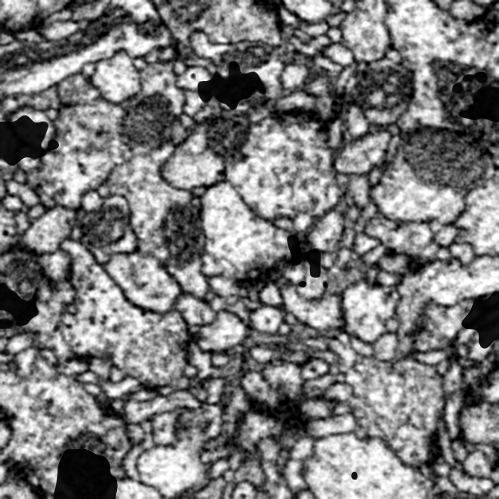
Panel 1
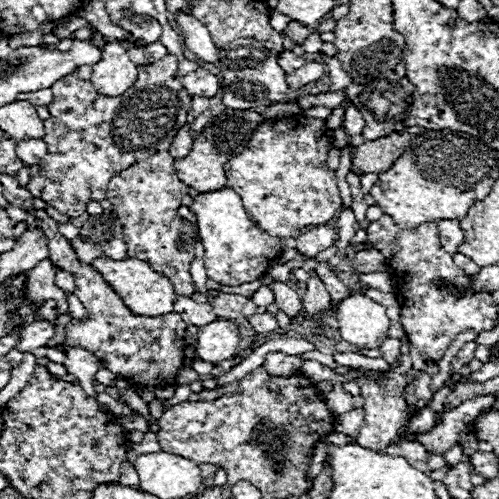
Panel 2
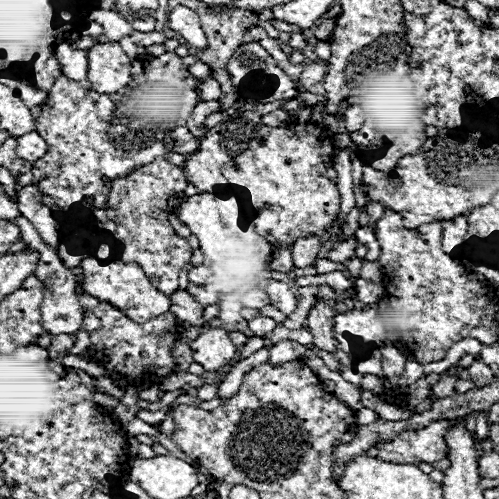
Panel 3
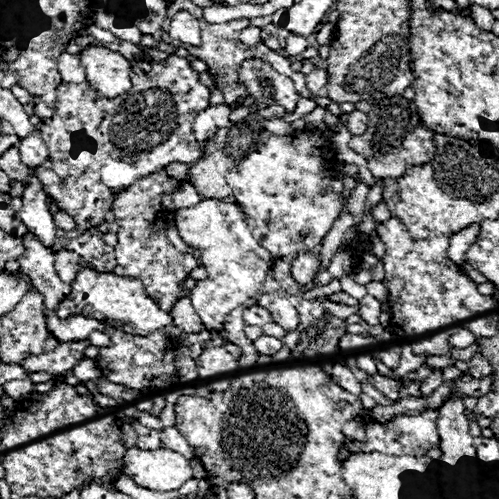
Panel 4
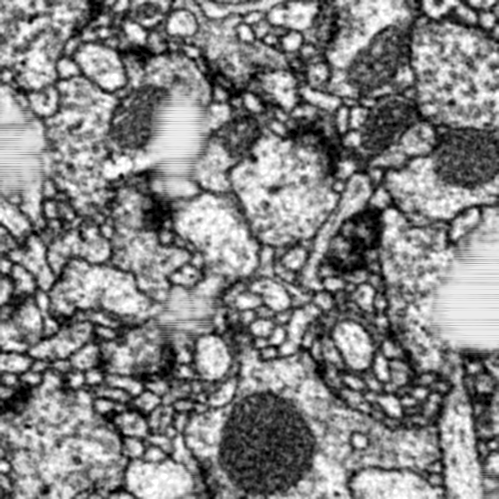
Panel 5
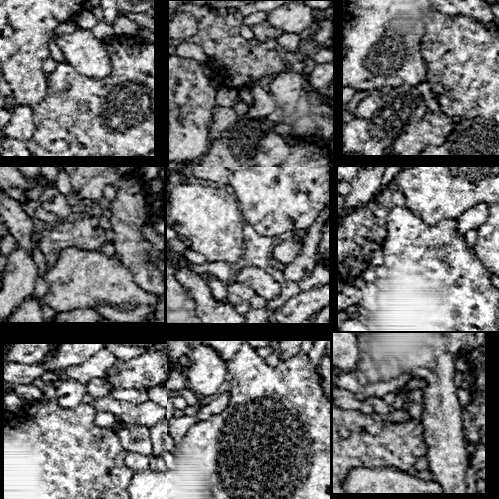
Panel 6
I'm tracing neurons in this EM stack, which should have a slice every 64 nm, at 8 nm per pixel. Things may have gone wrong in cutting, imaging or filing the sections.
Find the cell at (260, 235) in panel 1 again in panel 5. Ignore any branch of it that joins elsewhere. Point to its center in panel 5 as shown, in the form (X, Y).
(217, 227)

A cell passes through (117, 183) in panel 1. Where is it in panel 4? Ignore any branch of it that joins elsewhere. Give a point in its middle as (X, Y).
(144, 253)

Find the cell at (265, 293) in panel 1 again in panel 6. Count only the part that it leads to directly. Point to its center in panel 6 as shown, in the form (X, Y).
(237, 293)

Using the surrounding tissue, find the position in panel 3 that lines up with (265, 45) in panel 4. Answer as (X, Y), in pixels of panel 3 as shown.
(263, 39)

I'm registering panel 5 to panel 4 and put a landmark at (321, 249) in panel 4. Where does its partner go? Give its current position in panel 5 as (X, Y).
(318, 239)

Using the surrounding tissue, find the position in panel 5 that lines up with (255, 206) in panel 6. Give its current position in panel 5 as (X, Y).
(260, 216)

